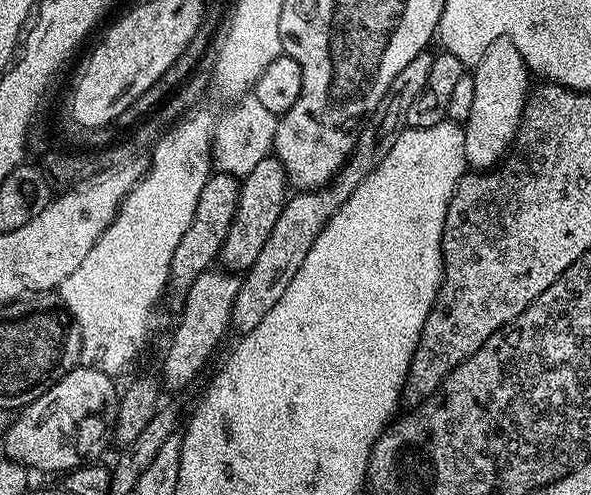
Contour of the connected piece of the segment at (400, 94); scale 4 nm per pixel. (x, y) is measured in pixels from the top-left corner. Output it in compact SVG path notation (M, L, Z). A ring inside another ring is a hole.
M432 53L417 54L415 60L410 60L399 71L399 76L391 80L391 85L384 92L379 104L361 125L361 130L357 134L357 143L345 161L345 167L329 183L320 186L317 190L294 193L286 201L283 212L279 214L279 220L275 222L275 228L271 228L271 236L267 236L267 244L263 244L263 252L255 256L255 264L251 264L241 278L241 287L235 296L229 321L234 335L249 334L251 328L255 328L255 324L259 324L259 320L263 320L263 316L267 316L267 312L271 312L271 308L279 304L279 296L283 296L283 292L287 292L287 284L295 280L295 272L299 272L299 264L303 264L311 244L315 244L321 229L328 224L331 216L335 216L335 212L339 212L339 208L343 208L351 192L355 192L355 188L363 184L365 177L381 163L383 156L391 152L391 144L395 144L397 136L406 127L407 108L411 108L411 104L417 102L417 97L423 92L423 88L427 88L427 76L431 76L433 60Z

